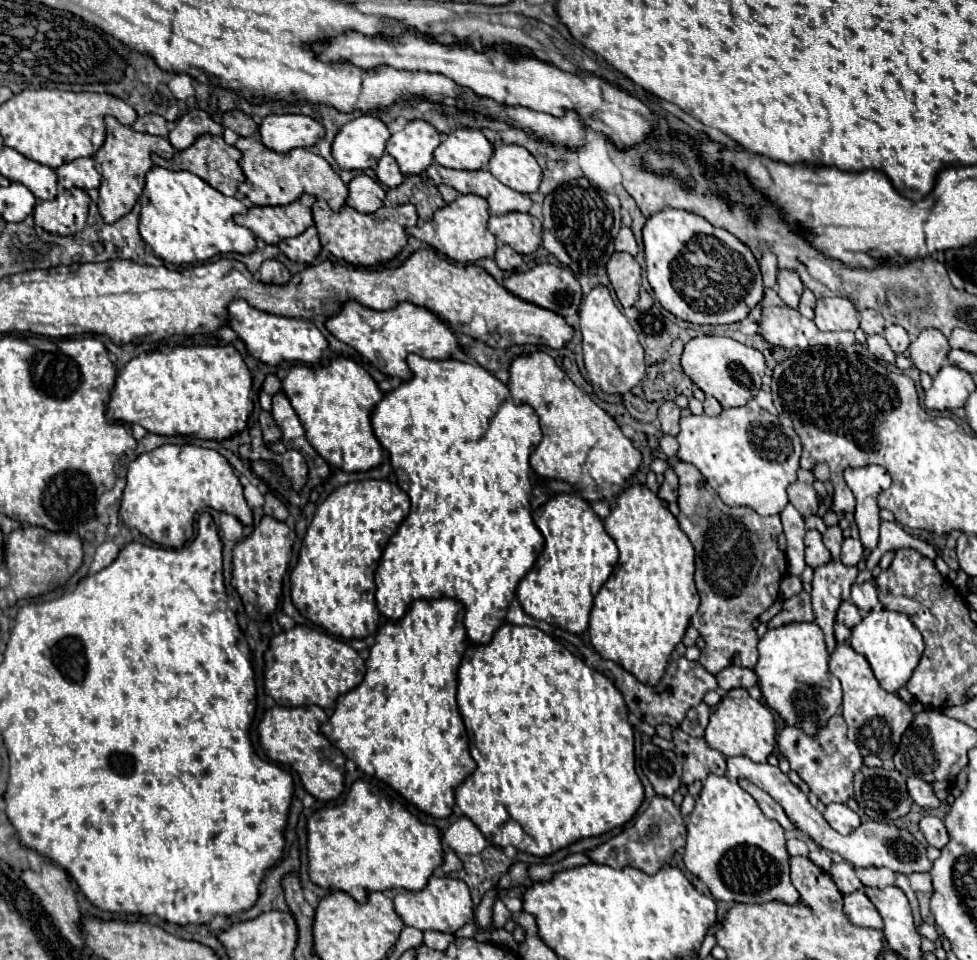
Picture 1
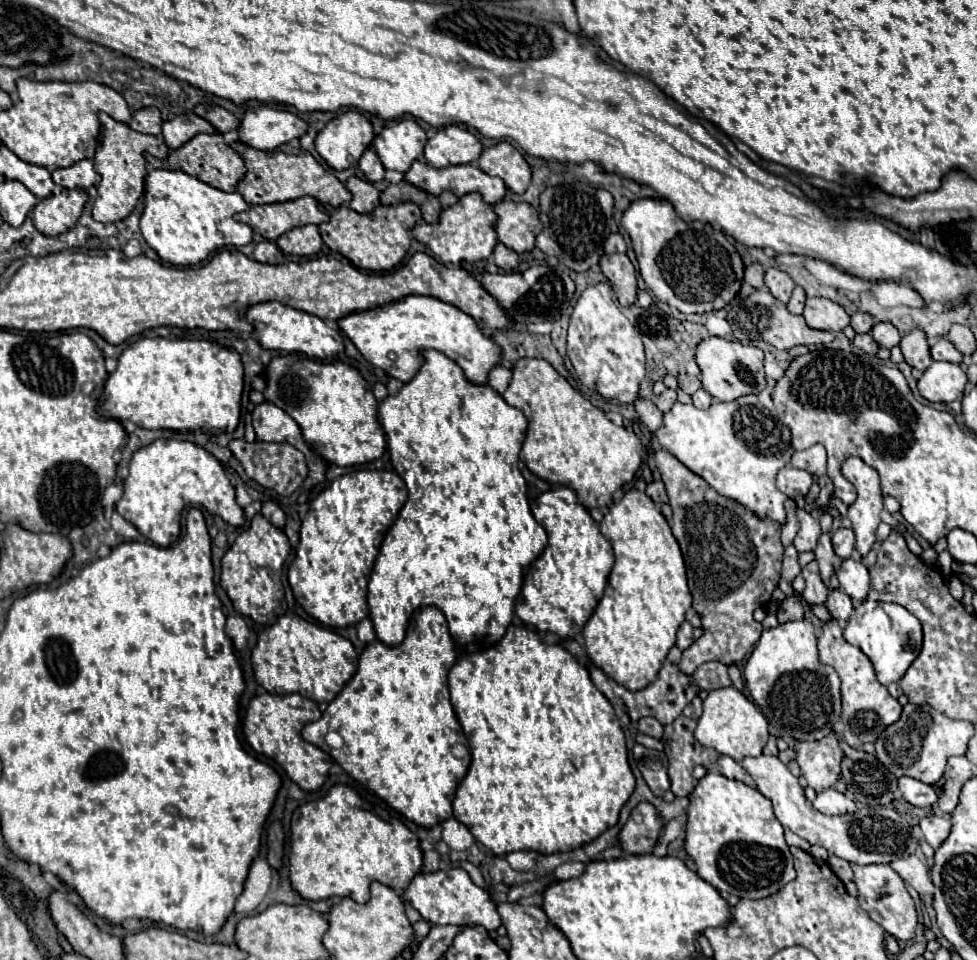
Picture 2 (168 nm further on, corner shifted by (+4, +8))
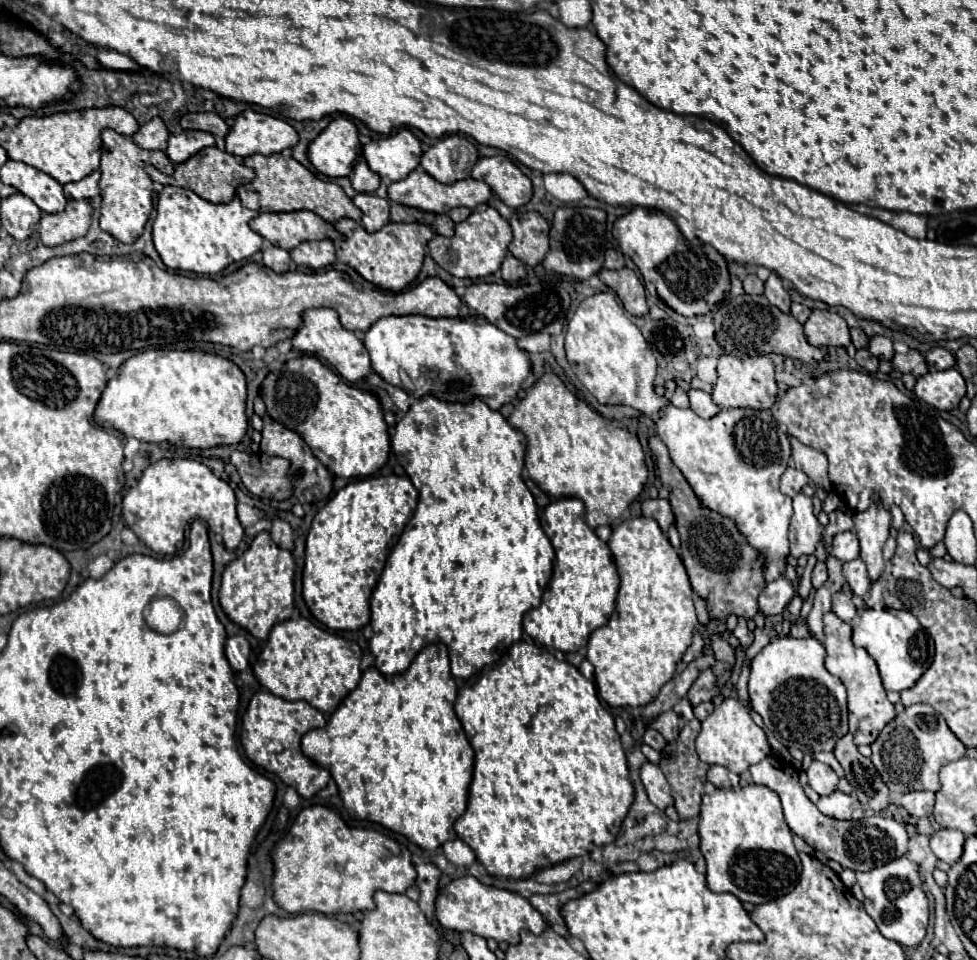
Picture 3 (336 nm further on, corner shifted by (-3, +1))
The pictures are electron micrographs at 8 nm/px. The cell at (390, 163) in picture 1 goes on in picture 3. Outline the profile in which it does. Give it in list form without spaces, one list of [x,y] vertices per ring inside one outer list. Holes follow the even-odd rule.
[[[359,161],[353,169],[351,185],[361,193],[373,193],[381,185],[381,177],[375,171],[371,171],[365,161]]]

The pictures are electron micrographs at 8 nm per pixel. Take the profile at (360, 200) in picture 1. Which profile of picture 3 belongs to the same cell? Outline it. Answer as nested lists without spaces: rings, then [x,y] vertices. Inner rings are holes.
[[[357,193],[353,197],[353,203],[363,211],[361,225],[367,231],[377,231],[385,223],[389,223],[389,201],[383,197],[377,197],[373,193]]]

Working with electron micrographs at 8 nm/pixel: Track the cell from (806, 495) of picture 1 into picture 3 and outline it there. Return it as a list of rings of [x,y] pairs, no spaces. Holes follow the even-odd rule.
[[[789,467],[781,477],[781,493],[787,497],[793,497],[793,495],[801,493],[807,483],[809,483],[809,477],[803,471]]]

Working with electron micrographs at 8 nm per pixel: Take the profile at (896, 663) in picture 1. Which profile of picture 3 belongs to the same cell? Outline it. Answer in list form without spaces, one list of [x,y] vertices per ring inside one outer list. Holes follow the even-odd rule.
[[[865,609],[853,623],[853,645],[863,647],[875,659],[883,687],[887,691],[905,691],[913,687],[931,665],[935,655],[935,645],[929,631],[917,621],[911,611],[905,609]]]

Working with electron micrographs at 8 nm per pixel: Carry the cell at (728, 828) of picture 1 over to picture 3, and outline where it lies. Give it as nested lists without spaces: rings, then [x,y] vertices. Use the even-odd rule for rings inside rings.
[[[745,785],[741,789],[715,789],[703,795],[699,837],[707,863],[707,887],[715,893],[731,893],[739,901],[759,905],[787,895],[801,877],[793,833],[783,819],[777,793],[767,787]]]

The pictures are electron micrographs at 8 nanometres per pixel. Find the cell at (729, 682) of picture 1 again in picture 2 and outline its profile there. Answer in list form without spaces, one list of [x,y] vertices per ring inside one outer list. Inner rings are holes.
[[[722,662],[700,664],[696,668],[696,672],[692,674],[692,678],[694,678],[696,686],[700,690],[706,690],[706,692],[718,690],[718,688],[728,688],[732,684],[728,678],[728,666]]]

